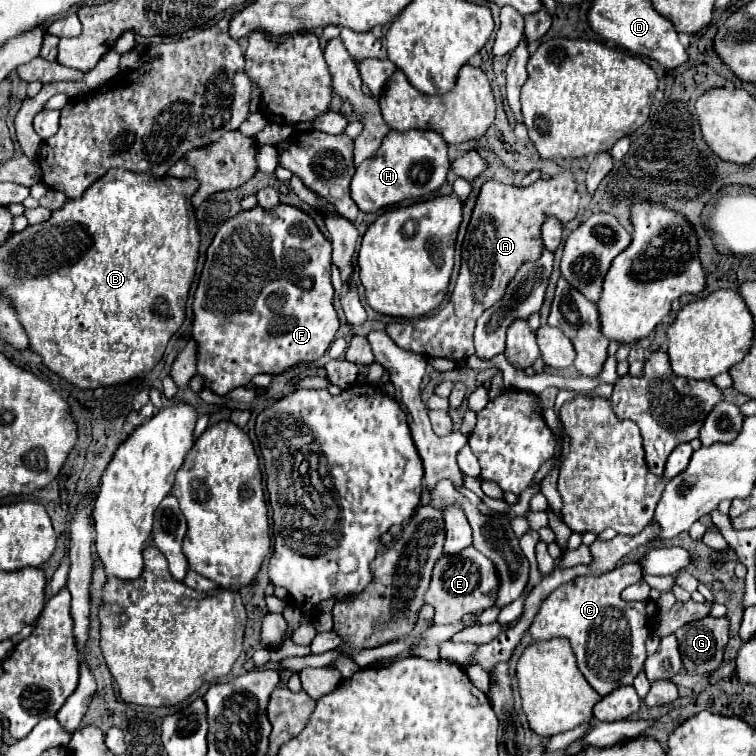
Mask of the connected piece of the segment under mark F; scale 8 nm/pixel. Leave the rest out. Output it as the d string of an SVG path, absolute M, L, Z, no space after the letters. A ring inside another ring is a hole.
M278 204L274 210L254 206L222 224L208 246L192 304L192 338L200 346L198 372L206 378L204 384L208 388L224 396L234 388L246 386L258 374L280 374L300 362L314 362L328 350L338 332L338 316L332 306L334 288L330 282L330 254L332 244L318 230L316 222L300 208L288 204Z

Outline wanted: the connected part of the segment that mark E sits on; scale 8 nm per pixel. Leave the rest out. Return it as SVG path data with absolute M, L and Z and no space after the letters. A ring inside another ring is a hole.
M474 546L466 548L466 552L460 552L458 556L442 556L432 572L432 582L426 592L426 604L434 606L436 624L454 624L464 614L480 612L496 602L500 590L500 574L496 564L480 554Z

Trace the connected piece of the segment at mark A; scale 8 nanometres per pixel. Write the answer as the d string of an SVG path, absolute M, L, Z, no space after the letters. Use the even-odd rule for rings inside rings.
M568 172L538 180L526 188L486 180L466 230L462 244L462 268L448 303L430 318L388 324L386 334L400 348L422 356L448 358L452 362L468 360L476 352L472 336L478 316L502 298L508 282L526 260L536 260L540 256L544 248L540 236L542 220L546 216L556 216L562 220L562 224L568 224L576 216L578 200L580 196L576 192L576 182Z

